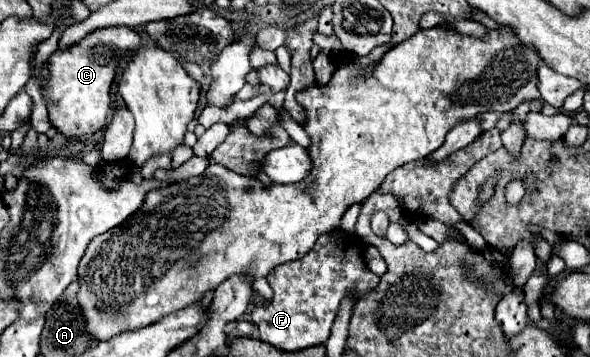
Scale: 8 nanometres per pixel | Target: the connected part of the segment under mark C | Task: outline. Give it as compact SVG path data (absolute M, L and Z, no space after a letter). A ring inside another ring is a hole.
M108 26L94 30L84 36L76 46L56 50L48 58L48 84L44 90L44 98L48 102L48 118L50 126L54 126L66 138L74 136L92 136L102 130L110 100L110 86L116 74L118 58L122 52L132 52L142 42L140 34L126 26Z

